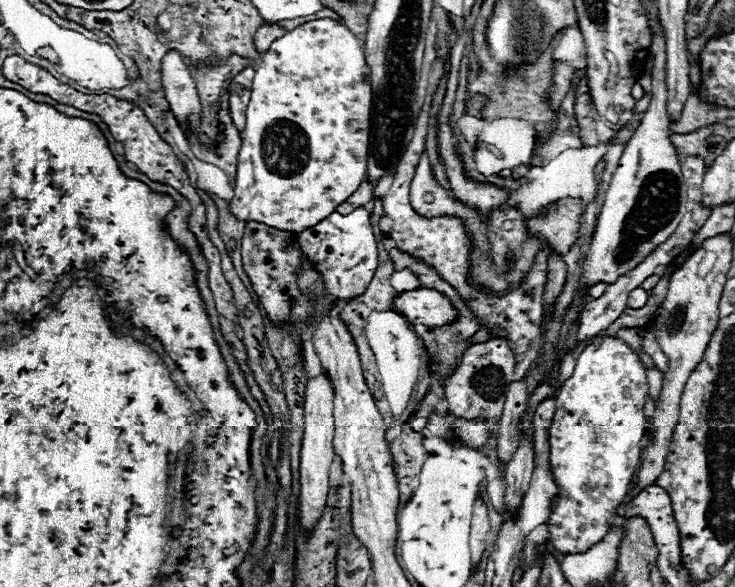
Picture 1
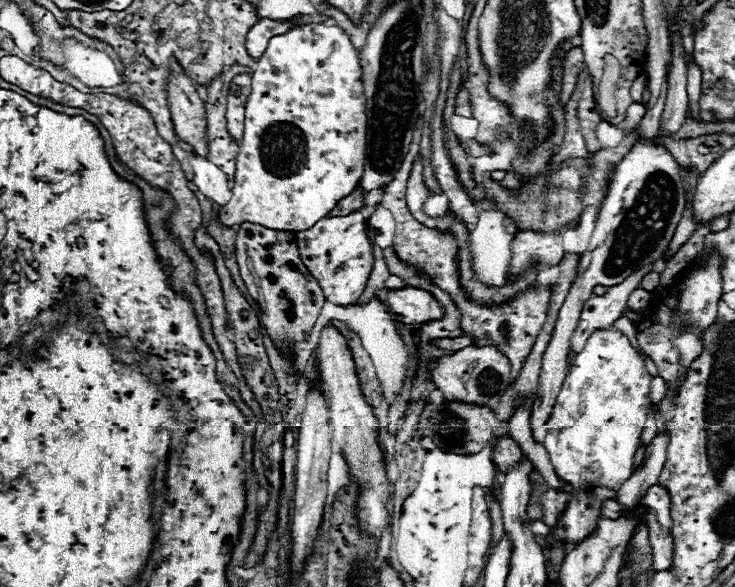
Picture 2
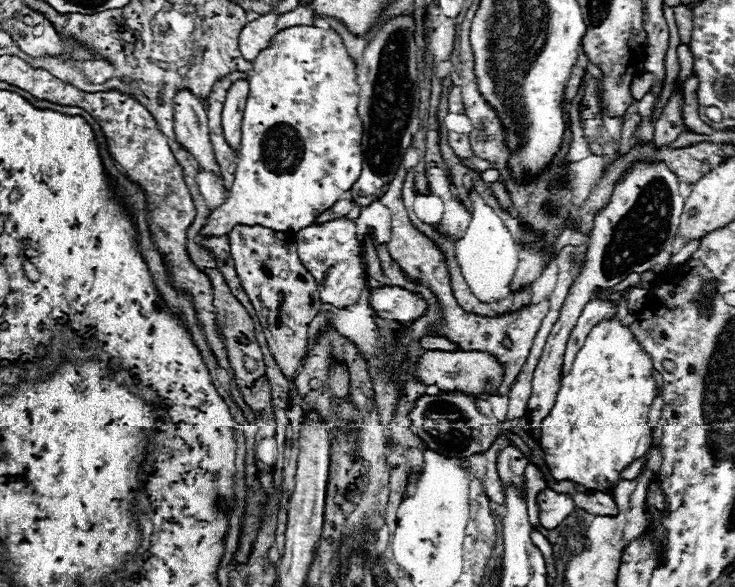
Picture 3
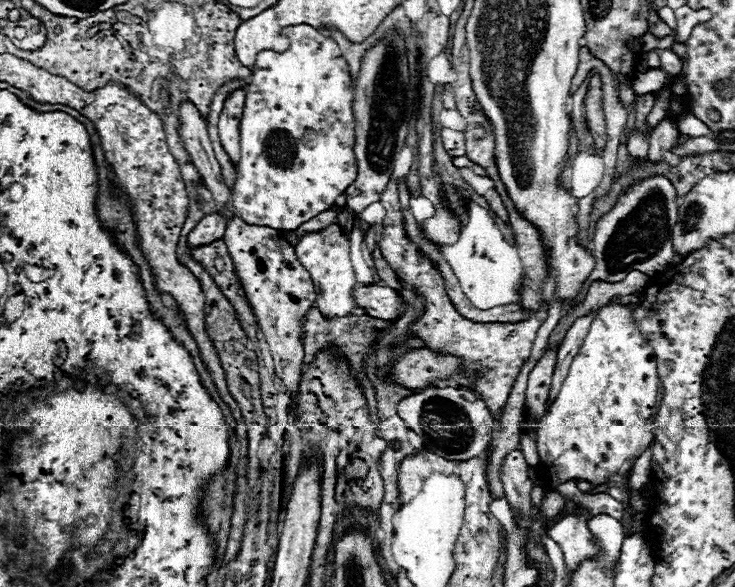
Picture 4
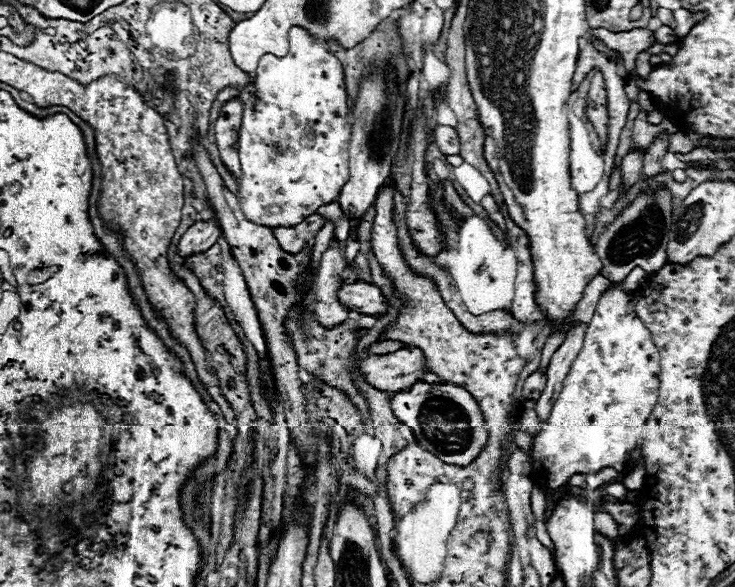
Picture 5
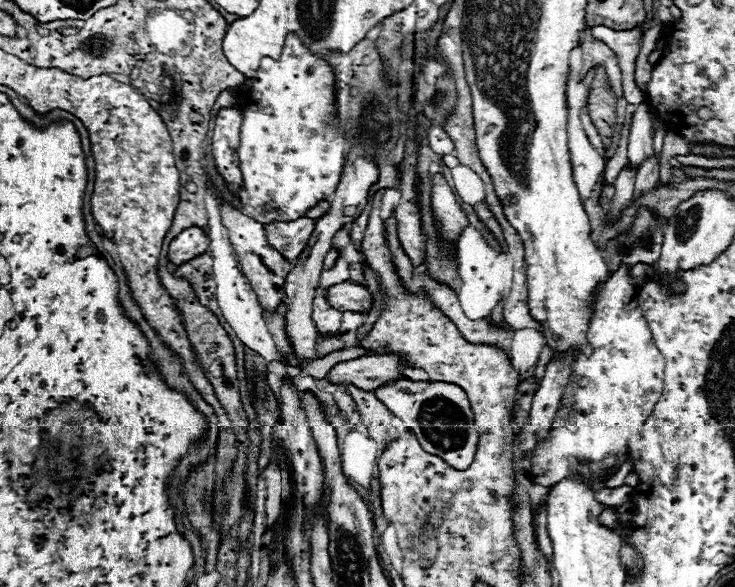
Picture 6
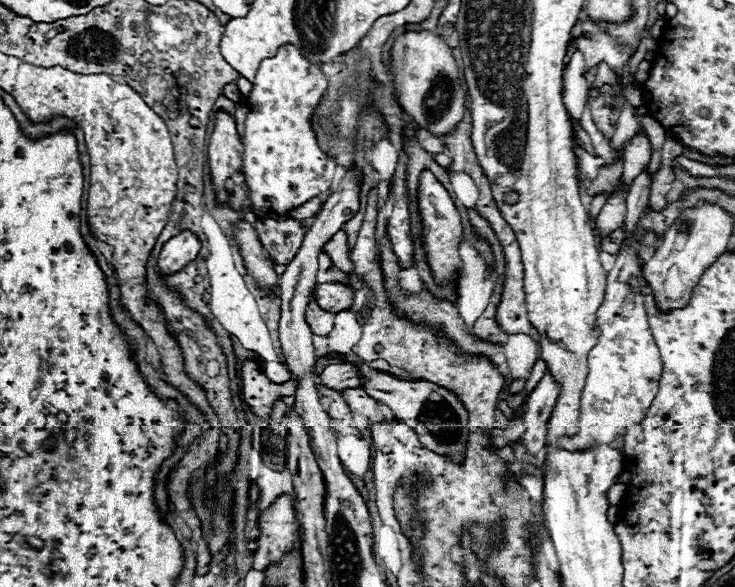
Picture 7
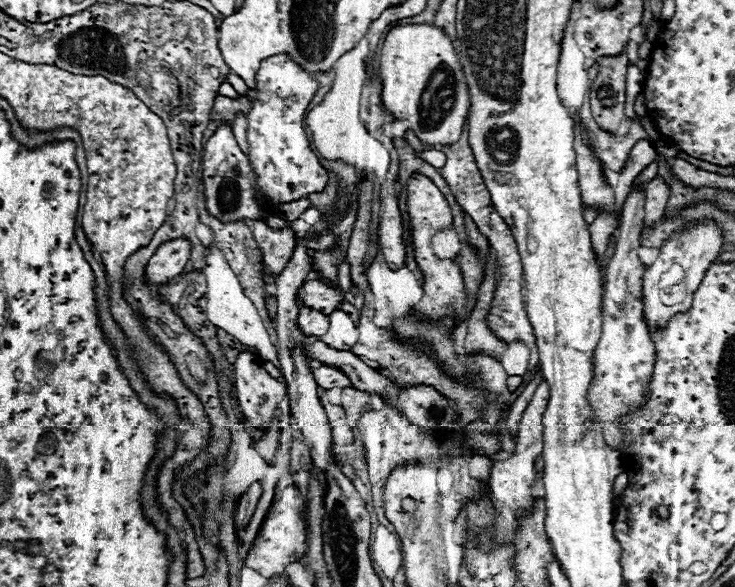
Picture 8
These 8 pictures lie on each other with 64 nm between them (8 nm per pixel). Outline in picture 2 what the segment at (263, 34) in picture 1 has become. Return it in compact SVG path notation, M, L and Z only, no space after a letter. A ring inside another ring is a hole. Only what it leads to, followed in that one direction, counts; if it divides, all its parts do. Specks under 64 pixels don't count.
M260 18L258 24L254 24L248 32L248 38L246 38L246 50L250 50L250 56L254 58L260 58L266 48L268 48L268 42L272 36L278 36L278 34L286 34L290 30L290 24L288 22L278 22L278 20L270 20L270 18Z

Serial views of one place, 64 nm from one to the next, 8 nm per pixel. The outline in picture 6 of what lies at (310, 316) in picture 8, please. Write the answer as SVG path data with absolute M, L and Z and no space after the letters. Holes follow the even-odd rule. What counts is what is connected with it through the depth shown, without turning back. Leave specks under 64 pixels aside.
M326 290L322 294L318 294L314 298L314 306L312 306L312 320L314 320L314 326L320 334L332 334L340 328L340 322L342 322L342 312L332 308L328 304L328 298L326 298Z

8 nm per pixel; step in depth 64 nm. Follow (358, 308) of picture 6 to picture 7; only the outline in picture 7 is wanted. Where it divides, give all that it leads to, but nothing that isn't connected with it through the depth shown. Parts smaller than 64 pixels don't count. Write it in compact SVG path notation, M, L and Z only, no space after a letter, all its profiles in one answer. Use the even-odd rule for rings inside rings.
M322 284L322 286L318 286L314 298L320 306L326 306L326 310L342 312L342 310L350 310L354 306L354 294L356 294L356 290L352 290L350 286L344 286L344 284Z

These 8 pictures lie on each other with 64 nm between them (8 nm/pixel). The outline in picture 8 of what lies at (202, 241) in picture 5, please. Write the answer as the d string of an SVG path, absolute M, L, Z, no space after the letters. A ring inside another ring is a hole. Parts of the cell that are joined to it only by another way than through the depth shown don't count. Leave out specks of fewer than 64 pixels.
M176 238L164 242L146 266L148 284L152 286L164 284L176 278L178 274L182 274L190 260L190 250L192 250L192 242L188 238Z

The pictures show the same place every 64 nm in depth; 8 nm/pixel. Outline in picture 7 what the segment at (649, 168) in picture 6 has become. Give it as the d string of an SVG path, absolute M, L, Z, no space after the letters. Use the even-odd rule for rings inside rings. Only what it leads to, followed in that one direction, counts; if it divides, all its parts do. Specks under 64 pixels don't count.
M642 170L634 182L632 182L632 188L628 192L628 198L626 198L626 228L628 232L634 232L636 226L638 226L638 220L642 216L642 210L648 202L648 196L650 196L650 186L652 186L652 174L648 174L648 170Z

